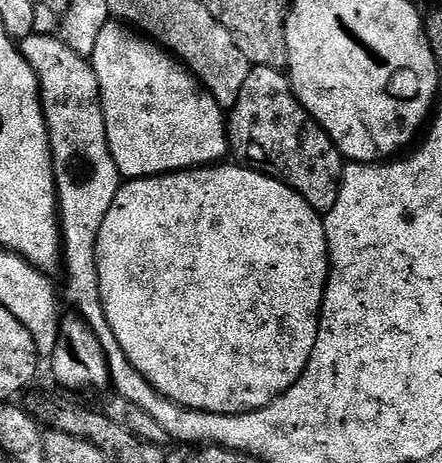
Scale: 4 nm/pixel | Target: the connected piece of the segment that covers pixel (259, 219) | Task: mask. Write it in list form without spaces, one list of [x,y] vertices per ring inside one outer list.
[[[213,164],[195,170],[177,170],[174,174],[159,174],[156,178],[134,178],[125,181],[120,190],[114,196],[114,204],[110,204],[110,212],[106,212],[106,220],[102,220],[102,232],[98,232],[98,244],[96,245],[96,259],[98,260],[98,280],[100,281],[100,291],[102,292],[102,308],[106,308],[106,320],[110,320],[110,328],[114,336],[118,339],[118,344],[122,344],[122,352],[146,376],[146,380],[162,396],[174,400],[174,404],[182,404],[191,410],[201,410],[202,412],[214,412],[215,414],[248,414],[251,410],[261,410],[266,408],[282,392],[286,392],[302,376],[306,364],[310,360],[310,352],[314,352],[314,344],[318,340],[318,324],[320,323],[320,313],[324,303],[324,289],[328,287],[328,241],[324,231],[324,219],[298,192],[291,190],[285,182],[279,182],[276,178],[261,172],[256,168],[249,168],[244,164],[236,166],[224,166],[228,164]]]

